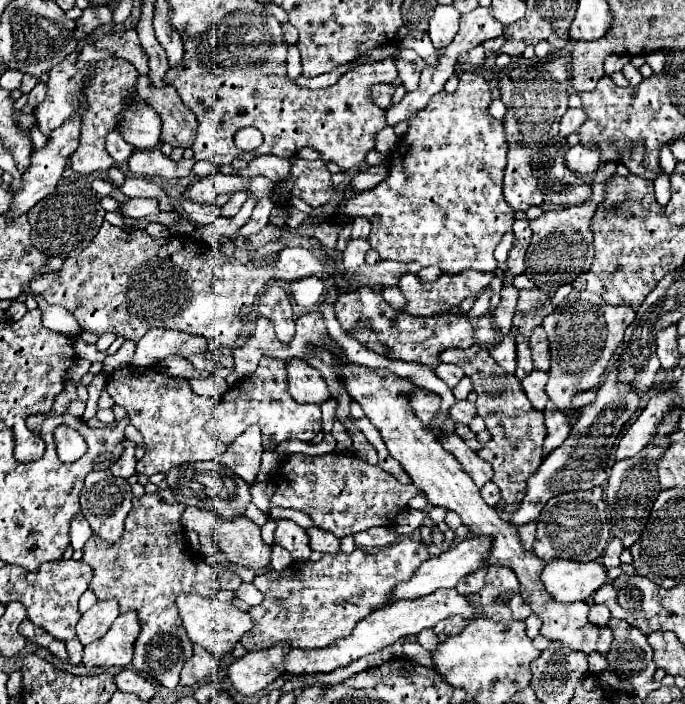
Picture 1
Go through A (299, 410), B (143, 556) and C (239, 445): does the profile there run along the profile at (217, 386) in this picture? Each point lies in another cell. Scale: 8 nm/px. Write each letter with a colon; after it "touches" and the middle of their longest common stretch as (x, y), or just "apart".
A: touches (224, 393)
B: apart
C: apart

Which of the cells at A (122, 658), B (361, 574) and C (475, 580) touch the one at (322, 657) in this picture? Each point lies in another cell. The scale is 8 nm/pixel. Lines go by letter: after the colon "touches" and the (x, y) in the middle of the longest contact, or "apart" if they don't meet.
A: apart
B: touches (342, 637)
C: touches (460, 593)

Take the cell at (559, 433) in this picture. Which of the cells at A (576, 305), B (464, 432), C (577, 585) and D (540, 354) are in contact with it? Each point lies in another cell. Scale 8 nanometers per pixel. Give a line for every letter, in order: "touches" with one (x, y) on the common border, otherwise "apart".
A: touches (560, 410)
B: apart
C: apart
D: apart

